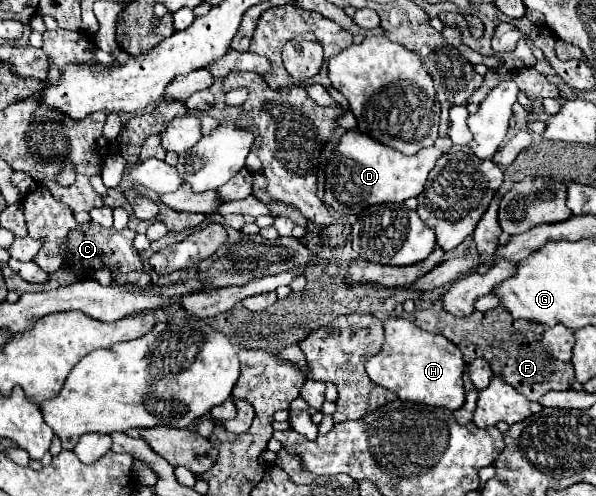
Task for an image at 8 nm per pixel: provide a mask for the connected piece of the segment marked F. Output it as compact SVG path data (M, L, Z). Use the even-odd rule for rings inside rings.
M439 298L433 302L431 308L415 312L415 324L427 332L441 332L447 340L451 340L463 352L465 364L471 364L471 360L475 358L485 358L491 364L493 374L503 376L505 382L515 386L533 402L537 402L549 390L567 390L569 382L575 378L571 362L557 362L545 354L541 346L543 324L509 320L509 312L503 306L497 306L491 312L473 312L471 316L457 318L443 308L443 298ZM511 330L523 330L525 334L515 336L509 334Z

